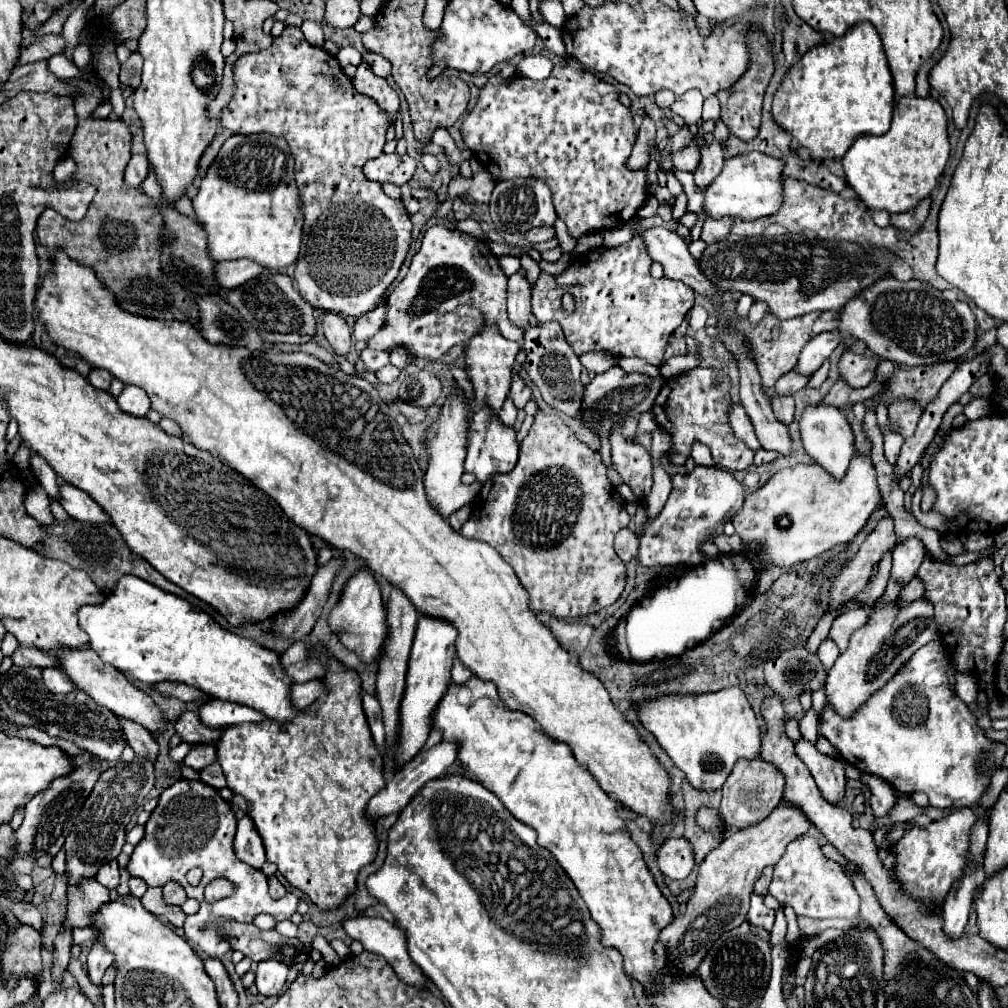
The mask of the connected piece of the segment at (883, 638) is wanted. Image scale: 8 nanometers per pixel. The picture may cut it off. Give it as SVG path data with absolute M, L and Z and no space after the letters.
M919 598L911 606L897 608L895 604L879 608L869 616L867 624L851 636L849 648L835 660L833 668L827 674L827 704L839 712L843 718L855 716L855 712L873 696L879 688L883 688L895 672L919 650L923 644L935 640L939 636L933 606L931 602Z

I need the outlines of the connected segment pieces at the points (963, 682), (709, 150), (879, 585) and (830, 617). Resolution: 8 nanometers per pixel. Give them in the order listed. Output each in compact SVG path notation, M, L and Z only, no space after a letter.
M957 676L955 686L957 686L957 694L967 706L977 702L977 680L973 676Z
M693 136L693 140L699 144L699 152L701 152L699 168L693 172L693 176L699 190L703 190L721 172L725 160L725 148L719 140L713 140L711 144L705 144L701 136Z
M890 551L884 555L879 563L879 572L867 583L859 598L855 598L853 601L871 606L881 597L889 581L892 568L892 553L893 551Z
M841 604L837 610L833 610L833 612L828 612L823 616L819 623L817 624L815 630L813 631L812 635L808 638L807 650L809 652L817 652L818 647L821 643L827 639L829 630L831 628L833 620L839 615L840 609L843 607L844 604Z

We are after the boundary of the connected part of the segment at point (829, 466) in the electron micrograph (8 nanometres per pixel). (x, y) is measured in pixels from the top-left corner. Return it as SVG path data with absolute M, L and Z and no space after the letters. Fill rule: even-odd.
M815 404L815 406L807 406L803 416L799 418L799 426L801 426L801 438L803 438L803 446L805 452L817 462L821 464L827 474L831 474L833 478L843 478L851 458L855 456L855 436L851 432L851 426L847 422L847 416L827 404Z

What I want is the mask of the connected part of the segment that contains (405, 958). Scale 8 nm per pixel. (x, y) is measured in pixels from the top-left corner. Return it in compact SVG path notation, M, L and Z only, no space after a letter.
M357 916L343 920L343 928L353 940L359 940L365 950L383 956L403 982L417 984L419 988L425 986L421 968L415 966L415 962L407 954L405 932L397 924L383 918Z

